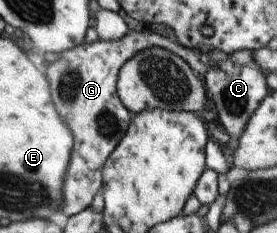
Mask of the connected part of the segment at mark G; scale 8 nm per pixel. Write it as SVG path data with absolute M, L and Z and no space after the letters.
M148 28L141 31L129 29L129 33L119 41L96 38L89 43L84 40L79 47L60 53L59 59L47 67L45 77L51 77L53 105L63 123L73 133L73 149L63 181L63 203L59 213L71 217L90 207L95 195L101 192L103 166L119 141L123 139L132 118L132 114L117 95L116 81L119 70L133 55L150 47L162 47L178 55L201 79L207 75L206 63L201 61L200 51L183 47L180 43L173 42Z

